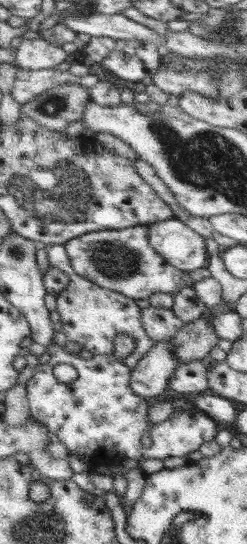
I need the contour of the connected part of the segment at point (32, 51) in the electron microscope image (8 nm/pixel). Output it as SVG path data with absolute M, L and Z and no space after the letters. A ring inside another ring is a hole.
M35 35L24 38L17 49L16 66L24 70L58 69L68 58L64 47Z

